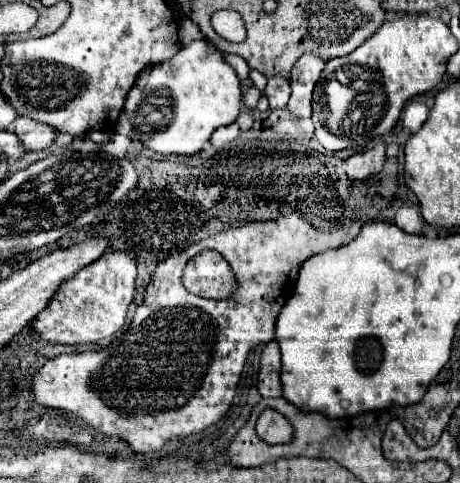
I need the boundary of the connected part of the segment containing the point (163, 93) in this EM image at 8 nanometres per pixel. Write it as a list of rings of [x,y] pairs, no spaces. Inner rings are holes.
[[[195,40],[187,46],[181,46],[171,60],[141,70],[135,86],[127,94],[125,108],[115,130],[127,138],[141,140],[147,148],[161,154],[195,154],[219,126],[235,122],[235,118],[239,116],[239,104],[241,84],[235,70],[221,58],[221,52],[209,40]]]

